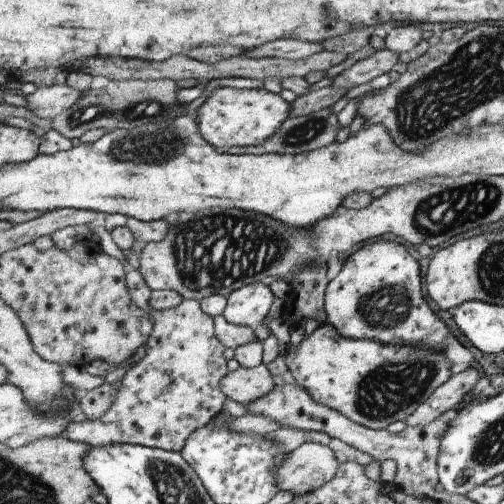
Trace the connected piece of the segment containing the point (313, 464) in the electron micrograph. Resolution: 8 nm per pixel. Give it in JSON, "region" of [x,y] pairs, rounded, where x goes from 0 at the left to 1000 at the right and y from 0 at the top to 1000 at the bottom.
{"region":[[[609,879],[573,901],[554,940],[554,964],[583,984],[607,982],[649,960],[675,931],[651,883]]]}

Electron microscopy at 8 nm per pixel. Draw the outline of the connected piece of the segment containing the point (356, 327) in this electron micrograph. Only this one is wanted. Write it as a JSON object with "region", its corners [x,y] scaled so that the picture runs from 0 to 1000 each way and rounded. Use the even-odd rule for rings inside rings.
{"region":[[[778,478],[730,480],[679,524],[671,546],[651,563],[643,585],[647,639],[657,641],[687,673],[734,671],[782,687],[845,687],[841,692],[883,698],[887,685],[881,675],[893,655],[869,623],[853,613],[837,583],[835,563],[831,520],[802,486]]]}

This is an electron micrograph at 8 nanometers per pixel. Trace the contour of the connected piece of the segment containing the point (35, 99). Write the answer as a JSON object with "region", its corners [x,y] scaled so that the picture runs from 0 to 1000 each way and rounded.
{"region":[[[131,165],[103,171],[81,169],[67,187],[54,190],[54,214],[77,226],[87,238],[105,238],[147,206],[155,206],[167,187],[167,181],[143,175]]]}

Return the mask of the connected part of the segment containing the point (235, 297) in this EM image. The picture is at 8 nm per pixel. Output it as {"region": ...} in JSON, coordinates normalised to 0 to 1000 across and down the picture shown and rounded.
{"region":[[[498,562],[454,587],[454,605],[444,625],[458,641],[508,653],[532,631],[544,591],[548,583],[536,565]]]}

